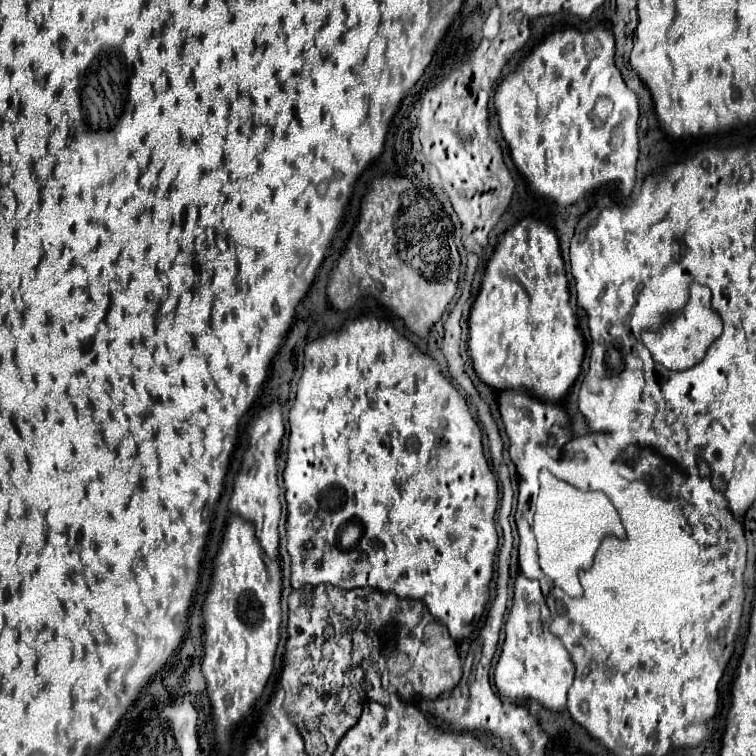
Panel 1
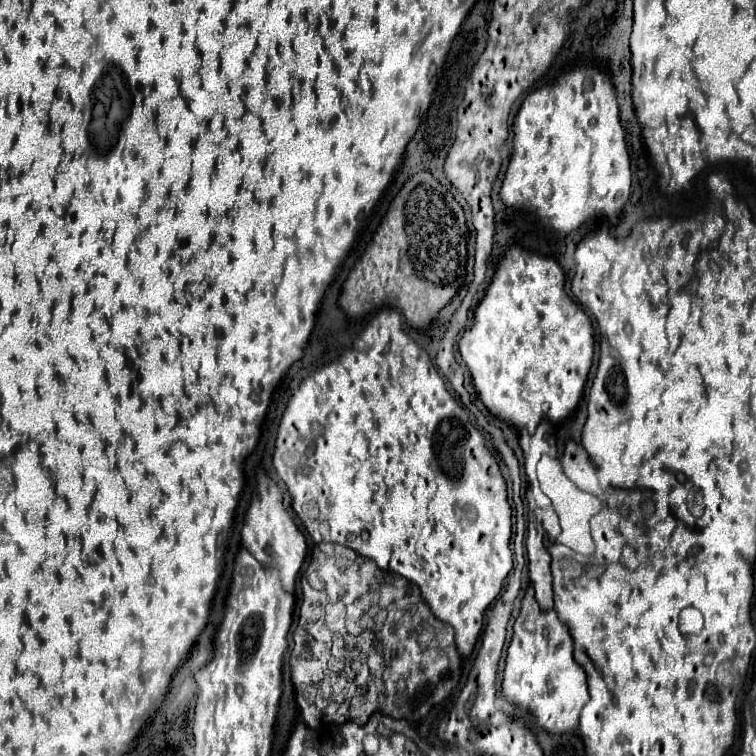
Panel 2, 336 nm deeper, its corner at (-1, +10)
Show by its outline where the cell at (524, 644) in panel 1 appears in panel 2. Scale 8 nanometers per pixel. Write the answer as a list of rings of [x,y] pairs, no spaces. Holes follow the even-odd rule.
[[[533,585],[527,587],[521,613],[513,625],[501,691],[517,707],[529,709],[535,721],[549,733],[575,731],[579,711],[587,701],[585,671],[573,657],[573,639],[569,629],[553,609],[541,611],[539,603],[535,601]]]

